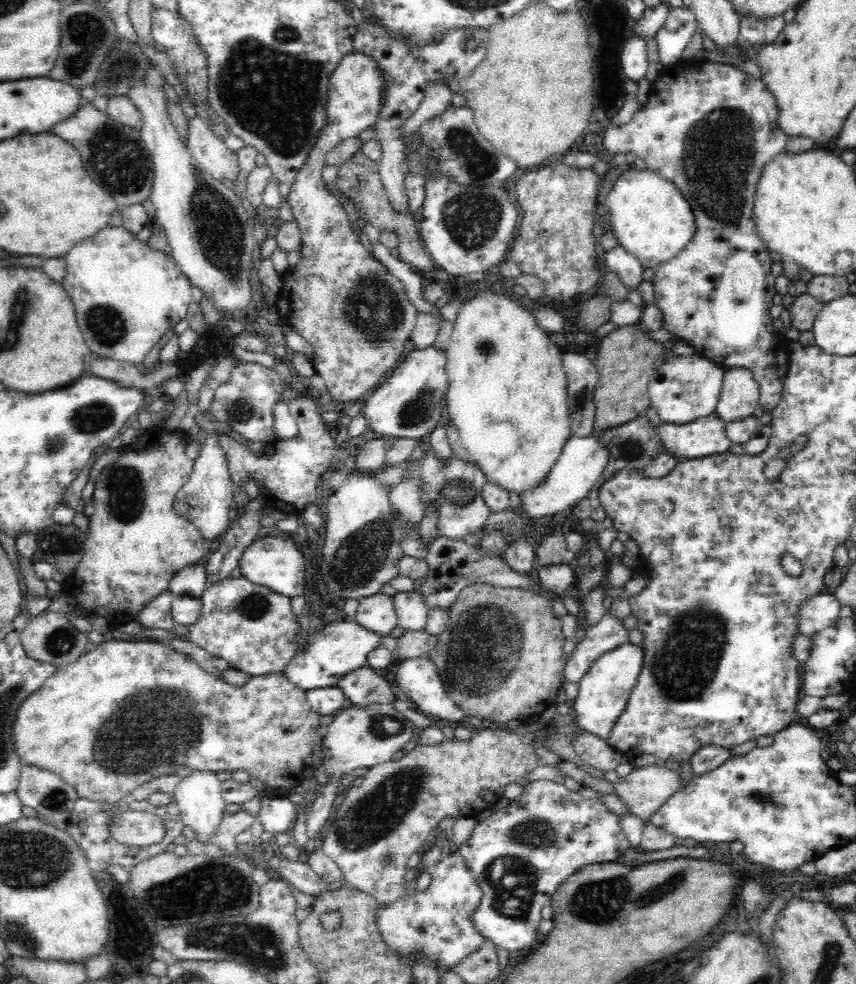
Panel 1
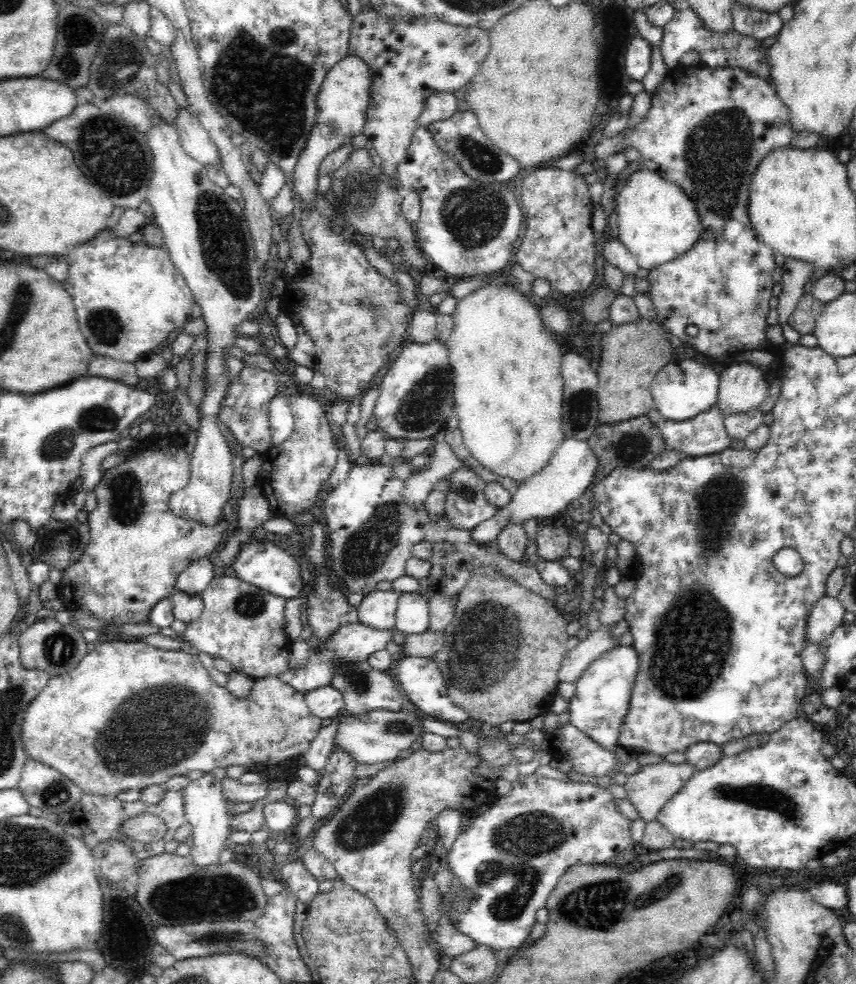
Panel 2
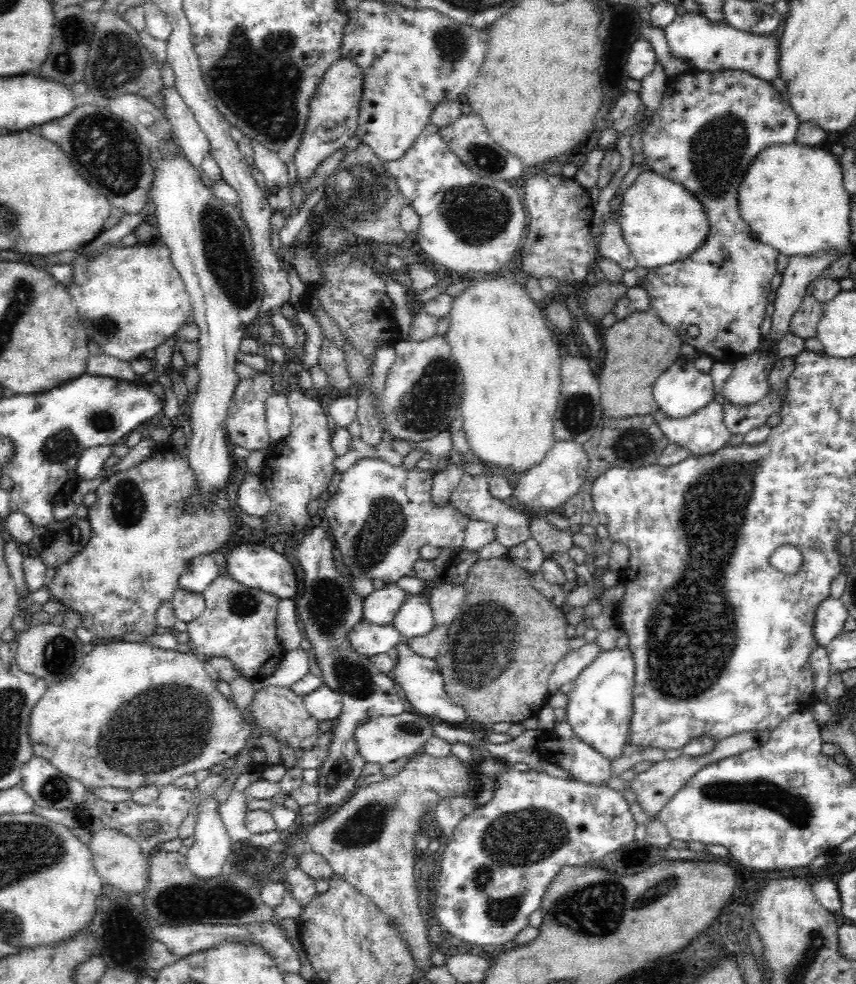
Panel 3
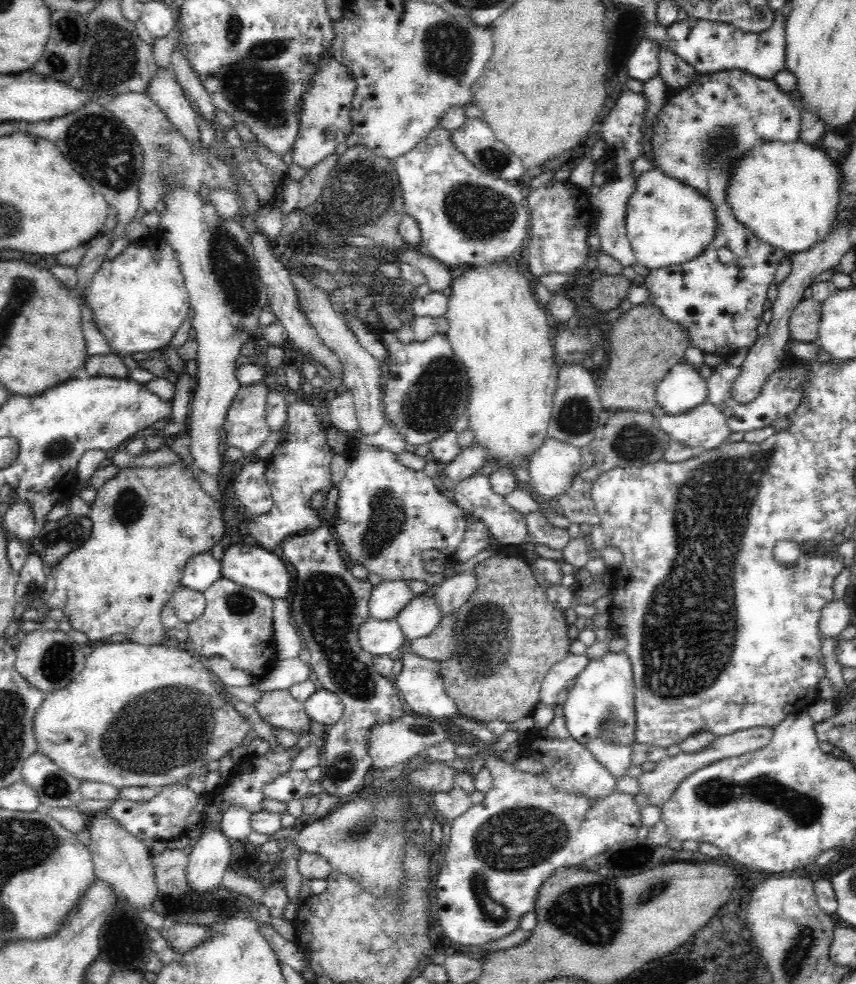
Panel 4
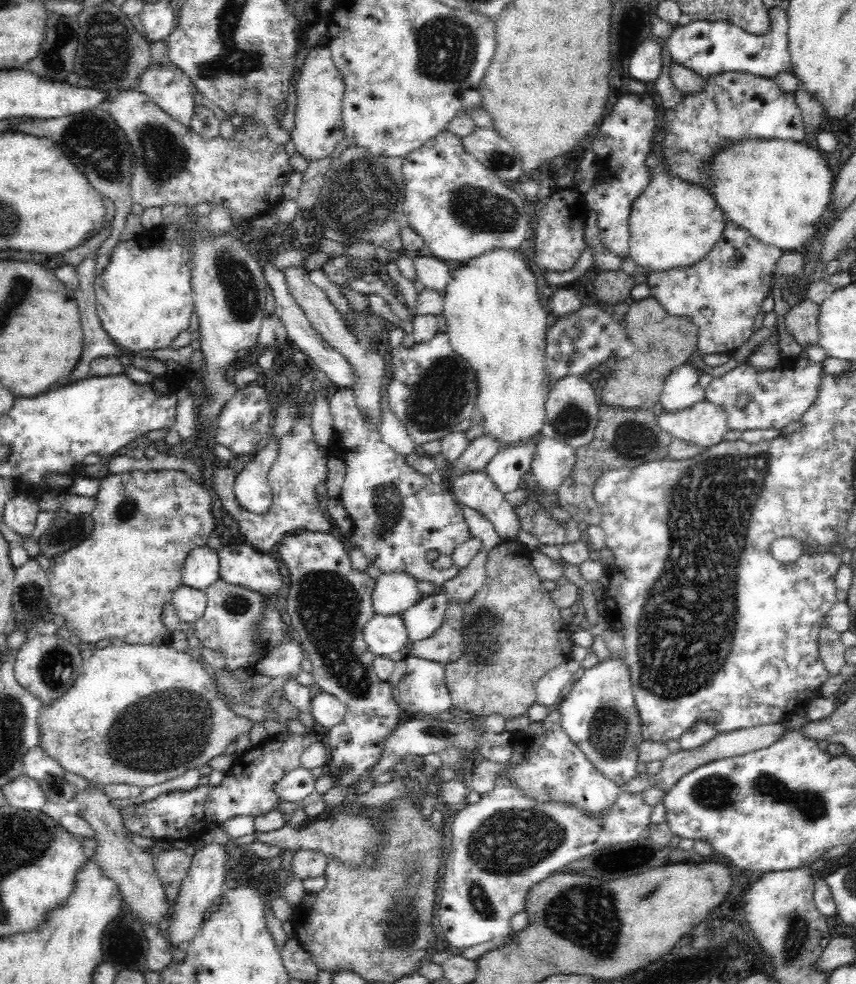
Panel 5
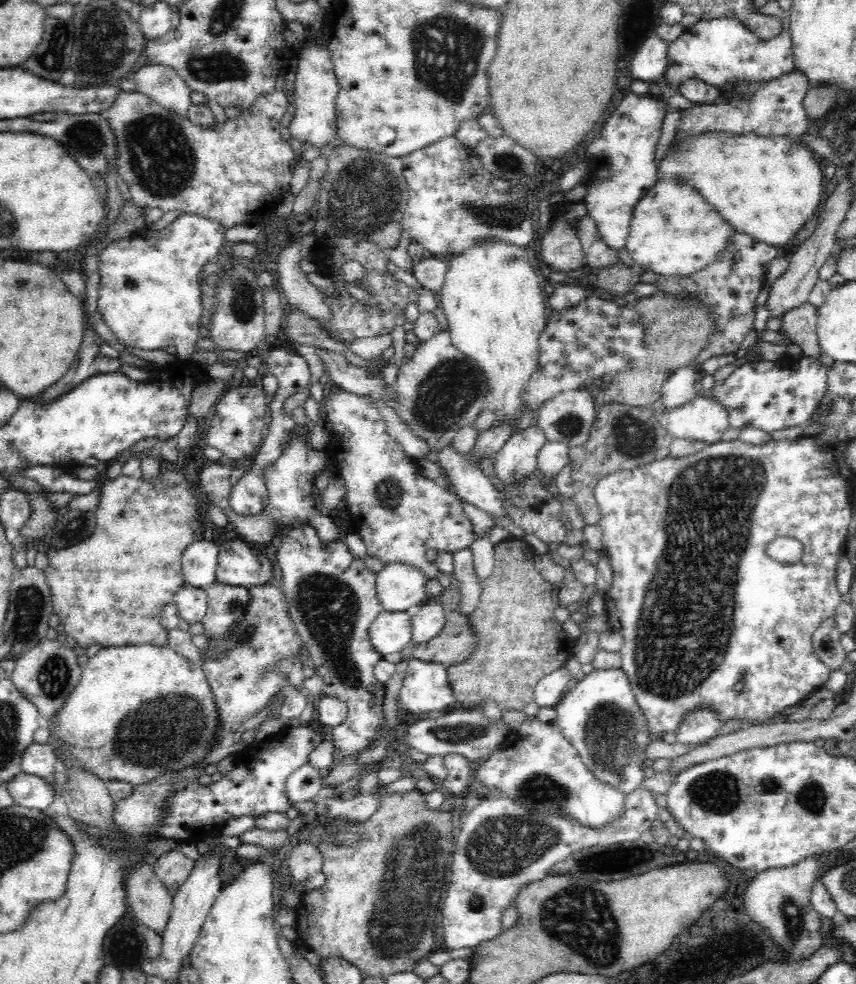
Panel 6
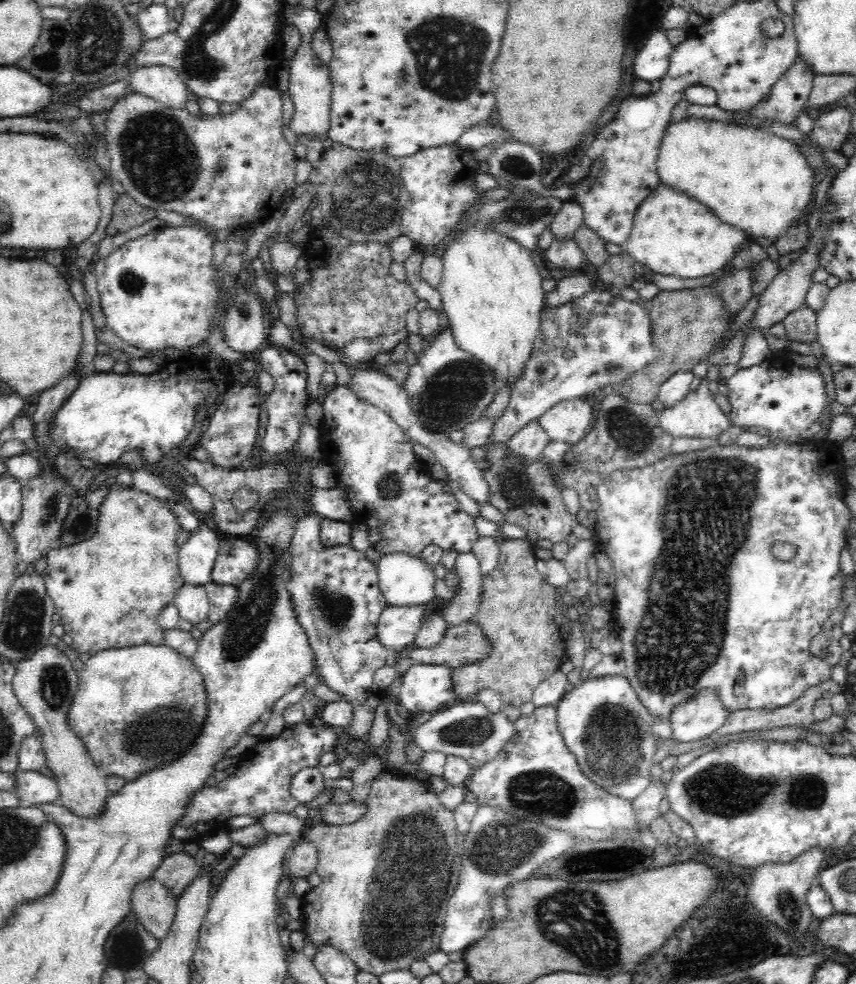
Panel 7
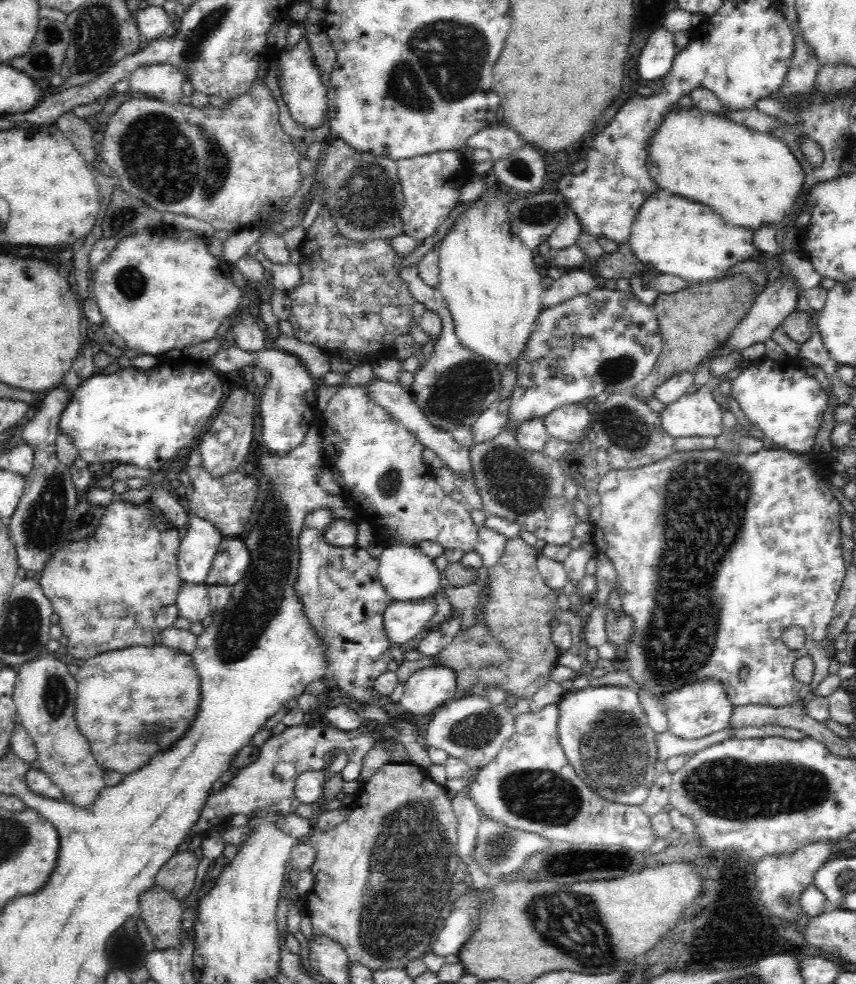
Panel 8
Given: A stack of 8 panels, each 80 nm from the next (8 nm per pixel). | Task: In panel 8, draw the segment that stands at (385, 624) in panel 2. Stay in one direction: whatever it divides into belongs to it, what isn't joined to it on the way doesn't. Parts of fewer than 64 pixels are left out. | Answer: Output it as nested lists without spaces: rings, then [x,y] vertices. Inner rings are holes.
[[[392,546],[385,548],[379,556],[379,577],[386,592],[396,600],[420,600],[434,596],[440,588],[440,572],[431,559],[416,546]]]

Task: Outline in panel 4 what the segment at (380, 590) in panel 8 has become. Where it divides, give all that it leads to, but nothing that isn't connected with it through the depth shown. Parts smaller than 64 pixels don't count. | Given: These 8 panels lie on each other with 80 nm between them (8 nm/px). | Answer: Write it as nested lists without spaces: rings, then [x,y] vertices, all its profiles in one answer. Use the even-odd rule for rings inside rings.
[[[322,525],[312,531],[305,531],[288,536],[279,547],[280,554],[288,559],[289,566],[294,572],[294,596],[290,603],[291,620],[299,632],[303,648],[310,652],[310,667],[316,678],[322,683],[323,689],[340,697],[343,704],[343,713],[336,724],[329,726],[324,734],[325,741],[322,746],[322,758],[326,758],[326,768],[322,768],[319,782],[323,790],[334,796],[345,796],[358,790],[367,780],[366,774],[373,769],[372,757],[367,752],[369,730],[376,724],[391,723],[402,716],[402,704],[398,704],[398,690],[394,688],[394,682],[388,682],[376,670],[373,663],[374,656],[361,648],[358,630],[364,621],[370,619],[369,600],[373,589],[372,583],[360,580],[354,575],[350,567],[344,562],[340,552],[339,541],[332,536],[330,527]]]

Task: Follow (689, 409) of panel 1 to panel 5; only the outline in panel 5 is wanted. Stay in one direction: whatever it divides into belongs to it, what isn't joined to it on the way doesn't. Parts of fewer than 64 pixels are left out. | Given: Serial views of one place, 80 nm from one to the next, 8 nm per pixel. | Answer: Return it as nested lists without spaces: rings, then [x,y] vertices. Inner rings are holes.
[[[690,365],[674,368],[666,378],[661,390],[659,402],[664,412],[675,412],[705,400],[705,390],[699,384],[700,374]]]

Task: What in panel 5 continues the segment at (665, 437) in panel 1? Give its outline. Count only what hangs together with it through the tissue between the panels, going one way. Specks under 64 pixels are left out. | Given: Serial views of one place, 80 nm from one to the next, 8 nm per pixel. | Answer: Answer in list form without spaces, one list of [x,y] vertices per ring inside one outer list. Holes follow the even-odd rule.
[[[708,400],[675,412],[664,412],[657,416],[658,424],[674,439],[696,444],[704,449],[724,441],[729,430],[727,414]]]

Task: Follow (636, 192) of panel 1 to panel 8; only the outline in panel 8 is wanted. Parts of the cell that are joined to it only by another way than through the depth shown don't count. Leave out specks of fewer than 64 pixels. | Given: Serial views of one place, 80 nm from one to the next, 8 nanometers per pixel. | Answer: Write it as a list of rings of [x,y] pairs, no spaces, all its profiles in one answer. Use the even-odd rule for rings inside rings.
[[[658,189],[644,201],[631,226],[629,247],[633,255],[642,263],[652,264],[661,274],[678,276],[688,284],[720,280],[738,262],[751,260],[757,248],[752,242],[754,230],[751,228],[724,224],[724,219],[712,207],[696,204],[696,201],[676,193]]]

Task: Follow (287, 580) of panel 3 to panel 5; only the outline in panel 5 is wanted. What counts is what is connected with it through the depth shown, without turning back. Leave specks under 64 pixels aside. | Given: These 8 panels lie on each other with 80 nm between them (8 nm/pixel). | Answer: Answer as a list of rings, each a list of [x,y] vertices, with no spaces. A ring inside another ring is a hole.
[[[248,544],[224,546],[217,552],[219,558],[219,579],[259,592],[265,596],[278,594],[282,586],[282,574],[278,572],[278,562],[272,554],[256,552]]]

